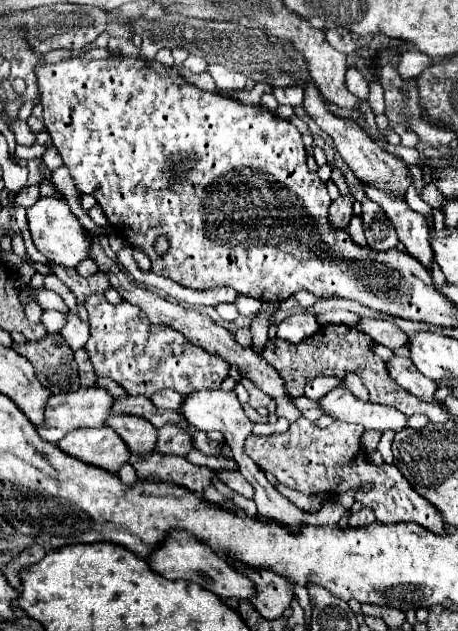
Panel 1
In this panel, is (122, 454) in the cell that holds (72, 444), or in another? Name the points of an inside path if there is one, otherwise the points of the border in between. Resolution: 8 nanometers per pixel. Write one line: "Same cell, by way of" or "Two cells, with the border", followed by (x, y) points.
Same cell, by way of (97, 457)

